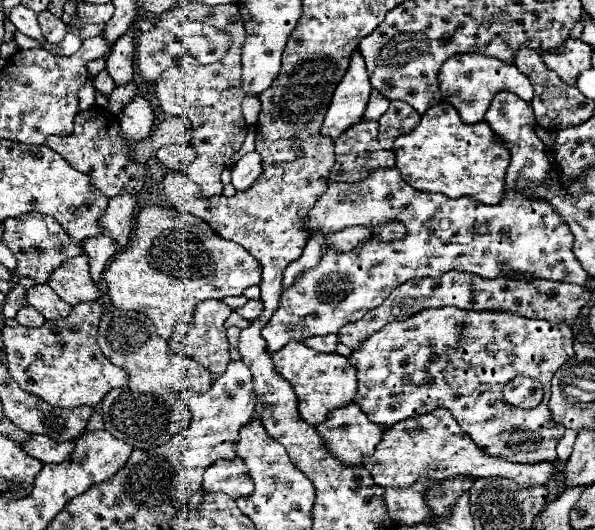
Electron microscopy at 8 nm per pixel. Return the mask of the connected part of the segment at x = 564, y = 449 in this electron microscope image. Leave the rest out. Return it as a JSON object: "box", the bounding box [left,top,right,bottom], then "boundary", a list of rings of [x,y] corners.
{"box":[557,432,577,462],"boundary":[[[565,432],[565,436],[559,440],[559,444],[557,444],[557,460],[559,462],[567,462],[569,460],[575,438],[577,438],[577,432]]]}

